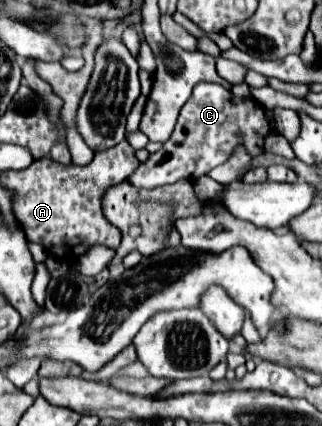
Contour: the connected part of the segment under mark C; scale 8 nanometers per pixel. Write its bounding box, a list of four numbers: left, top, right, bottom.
[126,82,276,188]

